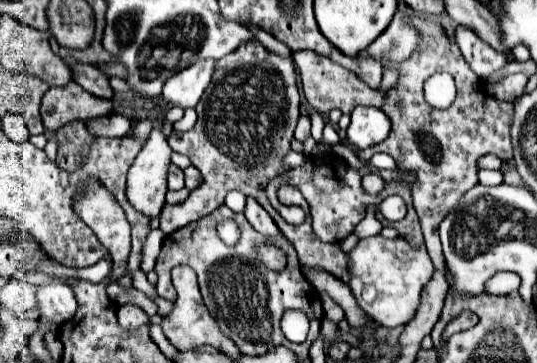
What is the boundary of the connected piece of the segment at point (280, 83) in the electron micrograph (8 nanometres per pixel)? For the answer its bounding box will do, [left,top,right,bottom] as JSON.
[159,42,347,284]

